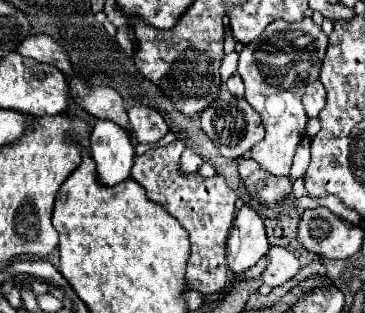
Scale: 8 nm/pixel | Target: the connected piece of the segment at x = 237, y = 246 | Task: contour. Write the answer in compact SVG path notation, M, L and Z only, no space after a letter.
M240 207L226 243L226 263L234 275L254 267L268 253L266 229L258 213L250 207Z

